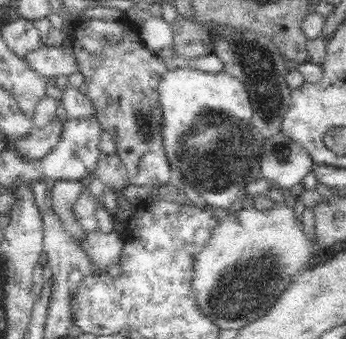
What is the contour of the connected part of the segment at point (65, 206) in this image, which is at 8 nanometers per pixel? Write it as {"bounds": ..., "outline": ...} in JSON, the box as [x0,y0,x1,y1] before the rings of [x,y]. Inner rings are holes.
{"bounds":[49,180,85,237],"outline":[[[55,180],[51,188],[51,200],[49,201],[51,208],[63,221],[64,231],[73,237],[83,237],[85,232],[72,214],[73,206],[84,190],[82,181],[69,180]]]}

